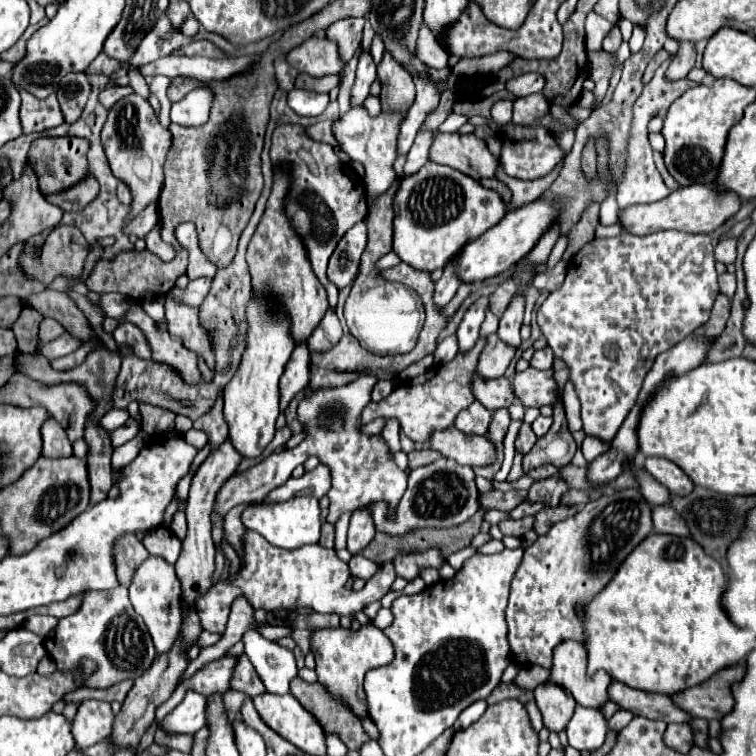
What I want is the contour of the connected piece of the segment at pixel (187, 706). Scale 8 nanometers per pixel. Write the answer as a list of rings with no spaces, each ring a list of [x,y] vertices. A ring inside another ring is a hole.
[[[189,691],[185,699],[161,721],[161,729],[169,735],[193,735],[205,727],[205,697]]]

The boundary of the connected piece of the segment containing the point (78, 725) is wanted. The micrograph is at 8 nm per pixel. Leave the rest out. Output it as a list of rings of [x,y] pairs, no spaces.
[[[83,701],[73,719],[73,737],[77,749],[87,749],[113,733],[115,713],[107,701]]]

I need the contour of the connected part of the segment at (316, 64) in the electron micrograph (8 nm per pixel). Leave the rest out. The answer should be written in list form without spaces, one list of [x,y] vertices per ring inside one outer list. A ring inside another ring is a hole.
[[[311,37],[299,47],[287,53],[287,63],[307,75],[323,77],[323,75],[339,75],[341,59],[337,53],[337,45],[329,39]]]

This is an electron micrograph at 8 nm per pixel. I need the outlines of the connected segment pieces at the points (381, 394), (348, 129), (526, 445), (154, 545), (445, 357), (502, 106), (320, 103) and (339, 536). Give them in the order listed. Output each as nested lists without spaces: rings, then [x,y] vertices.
[[[383,379],[379,380],[379,382],[375,385],[372,394],[371,399],[374,402],[379,402],[393,391],[393,387],[395,387],[395,383],[391,381],[391,379]]]
[[[353,107],[341,119],[337,119],[333,125],[333,133],[335,133],[337,141],[341,143],[343,151],[353,161],[359,161],[365,167],[367,193],[371,199],[385,193],[389,189],[391,181],[395,179],[393,163],[397,159],[397,137],[399,137],[399,129],[401,129],[401,123],[405,121],[405,117],[407,117],[407,113],[401,109],[381,111],[377,117],[371,117],[365,107]]]
[[[523,423],[523,427],[521,427],[521,431],[519,431],[519,437],[517,437],[517,441],[515,441],[515,445],[517,445],[517,449],[519,449],[521,453],[529,453],[529,451],[531,451],[531,447],[535,445],[535,441],[537,441],[537,435],[533,433],[533,429],[531,429],[531,425],[527,425],[527,423]]]
[[[157,527],[149,531],[143,543],[151,555],[163,555],[163,559],[167,559],[169,563],[175,563],[181,551],[181,541],[175,537],[175,533],[169,527]]]
[[[449,335],[447,339],[443,339],[437,349],[435,349],[435,363],[445,363],[445,361],[451,361],[455,355],[457,355],[457,335]]]
[[[501,99],[493,105],[490,113],[493,113],[493,119],[501,125],[509,123],[511,121],[511,115],[513,115],[513,101],[507,99]]]
[[[293,89],[289,91],[287,99],[289,99],[289,107],[297,115],[305,115],[305,117],[321,115],[329,103],[327,93],[311,93],[307,89]]]
[[[345,513],[341,515],[341,519],[335,523],[335,551],[339,549],[345,549],[345,543],[347,543],[347,525],[349,525],[349,517],[351,513]]]

